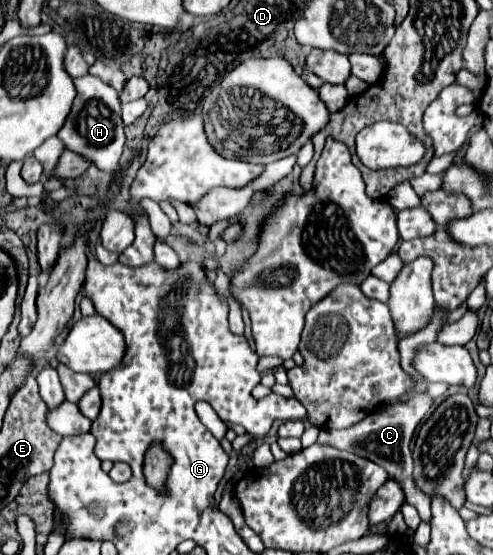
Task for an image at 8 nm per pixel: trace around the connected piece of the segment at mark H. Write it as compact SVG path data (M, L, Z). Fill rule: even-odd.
M92 75L74 79L74 87L76 87L76 99L72 103L72 111L68 113L64 127L58 131L58 137L66 149L84 155L84 159L88 159L100 171L116 173L120 167L118 159L122 155L124 145L124 123L120 119L118 91L114 91L104 81Z

